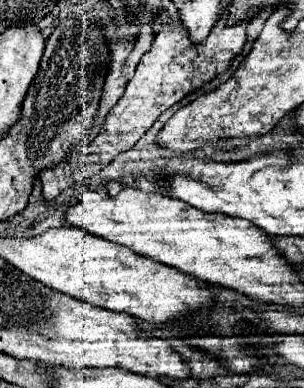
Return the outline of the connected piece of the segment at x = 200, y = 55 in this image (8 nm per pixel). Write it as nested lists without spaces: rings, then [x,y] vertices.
[[[221,17],[217,19],[217,23],[213,25],[211,33],[203,43],[191,41],[189,31],[181,23],[181,19],[169,19],[167,23],[161,23],[161,29],[153,39],[151,51],[141,57],[133,79],[125,87],[123,97],[111,109],[103,129],[89,145],[87,155],[97,157],[89,161],[101,161],[101,163],[113,161],[113,157],[117,157],[121,151],[131,149],[131,145],[135,145],[143,137],[143,133],[159,119],[163,111],[179,103],[187,93],[199,89],[205,81],[211,81],[217,73],[223,73],[229,67],[231,59],[237,53],[241,53],[247,39],[249,23],[251,21],[243,19],[229,27],[227,21]]]

